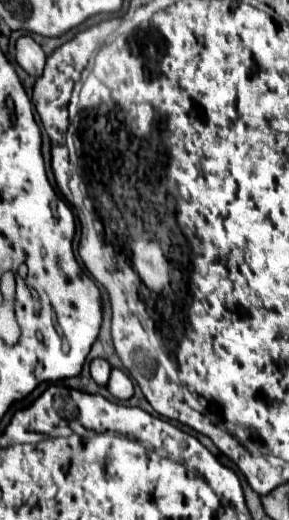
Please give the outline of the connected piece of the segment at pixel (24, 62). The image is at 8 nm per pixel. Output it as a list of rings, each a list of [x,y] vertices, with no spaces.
[[[20,36],[16,42],[16,62],[30,76],[40,78],[46,66],[46,56],[44,56],[44,50],[30,36]]]

